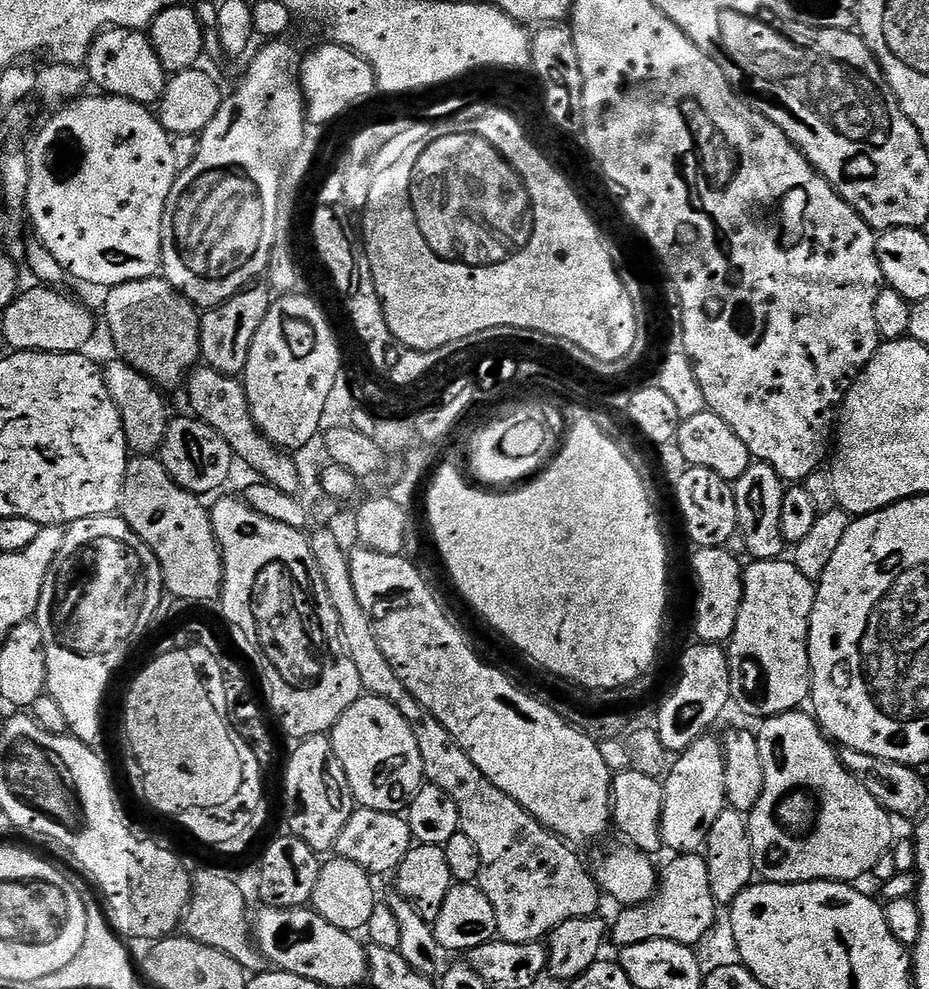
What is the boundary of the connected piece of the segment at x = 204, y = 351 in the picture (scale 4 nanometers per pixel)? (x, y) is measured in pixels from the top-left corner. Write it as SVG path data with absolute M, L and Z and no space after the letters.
M256 287L243 289L223 304L209 307L205 311L208 313L200 316L200 355L207 367L225 372L227 376L239 377L243 373L250 346L254 342L254 334L258 334L258 326L262 326L262 318L266 318L268 307L274 299L273 293L267 287Z

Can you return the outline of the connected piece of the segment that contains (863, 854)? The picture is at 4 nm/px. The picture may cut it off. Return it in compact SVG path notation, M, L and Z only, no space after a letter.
M797 710L769 716L758 728L756 741L762 754L764 789L762 798L758 798L746 816L752 863L759 879L770 884L801 884L815 880L856 882L859 876L867 877L874 865L889 855L894 844L894 820L866 786L848 772L840 761L837 745L816 723L815 715L805 712Z

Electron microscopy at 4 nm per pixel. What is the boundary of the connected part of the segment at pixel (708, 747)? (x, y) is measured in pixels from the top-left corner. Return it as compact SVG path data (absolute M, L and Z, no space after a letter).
M709 734L698 738L684 752L675 757L675 764L668 777L662 780L664 785L664 810L662 812L662 838L664 848L676 854L685 852L699 853L707 845L708 835L718 822L718 814L722 814L728 802L726 794L726 770L724 769L724 747L720 740L716 741L715 735Z

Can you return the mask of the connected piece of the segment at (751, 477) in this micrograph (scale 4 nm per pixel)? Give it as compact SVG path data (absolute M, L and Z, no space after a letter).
M752 463L734 482L736 494L736 523L739 535L744 535L744 548L752 560L779 560L785 555L786 541L782 534L782 498L785 481L768 464Z

